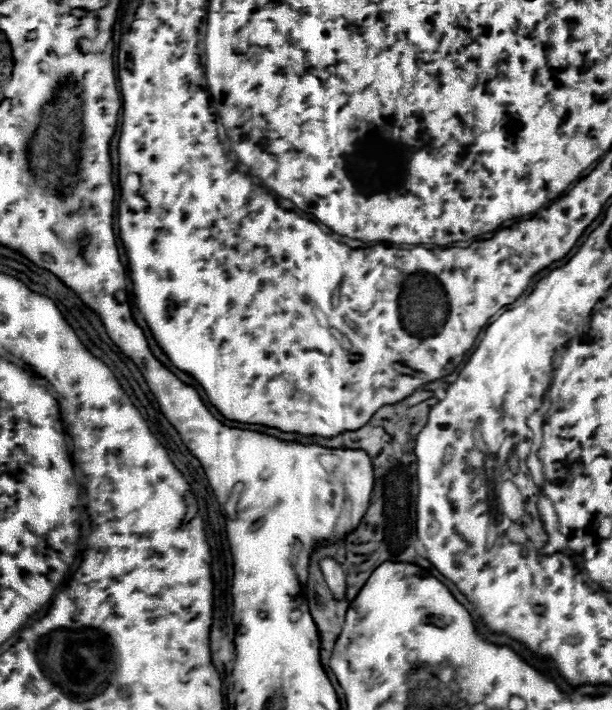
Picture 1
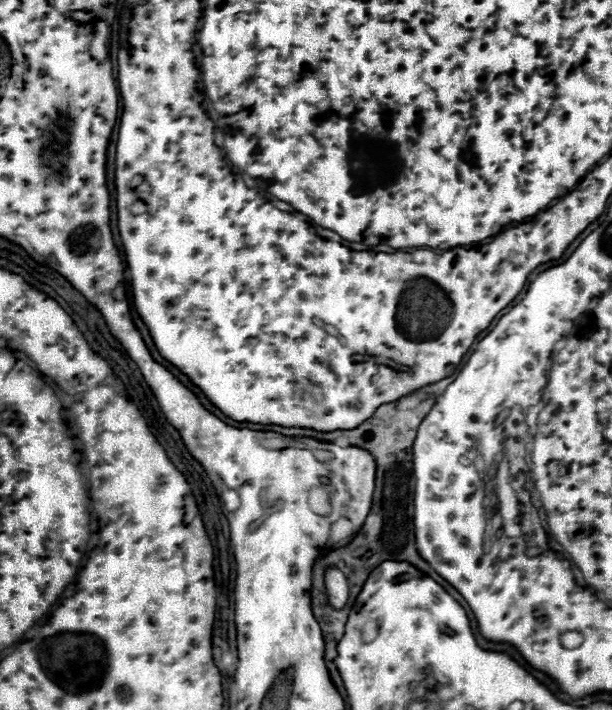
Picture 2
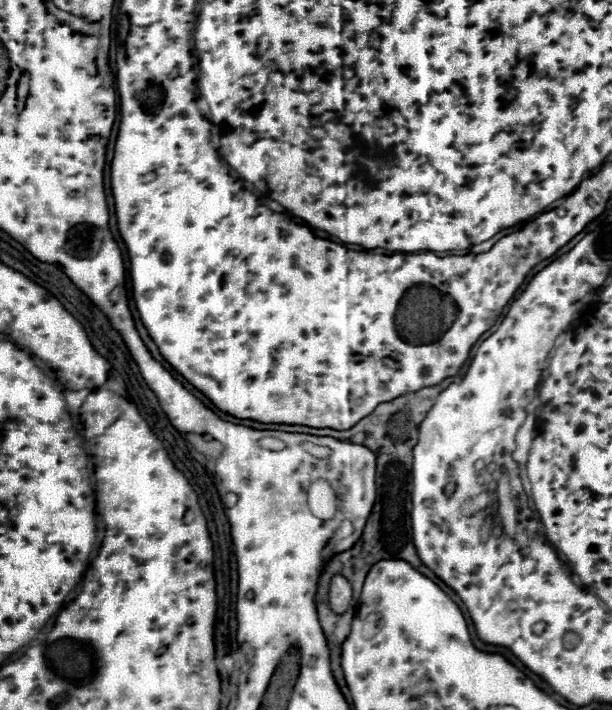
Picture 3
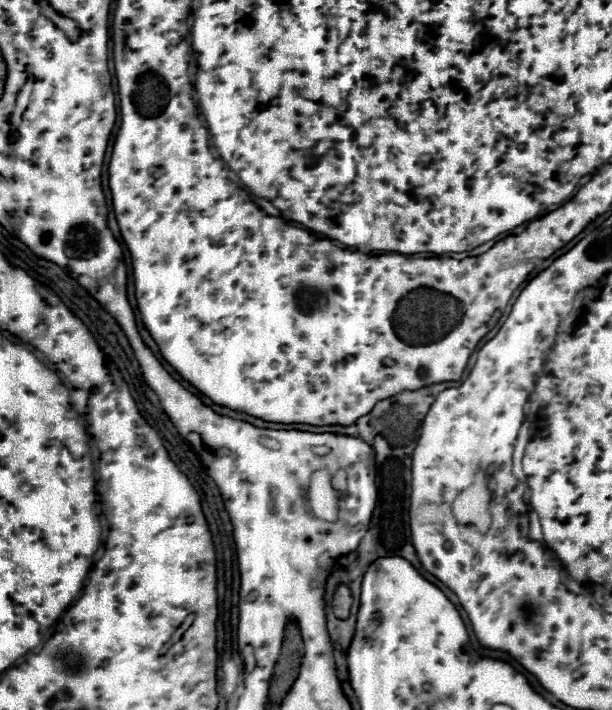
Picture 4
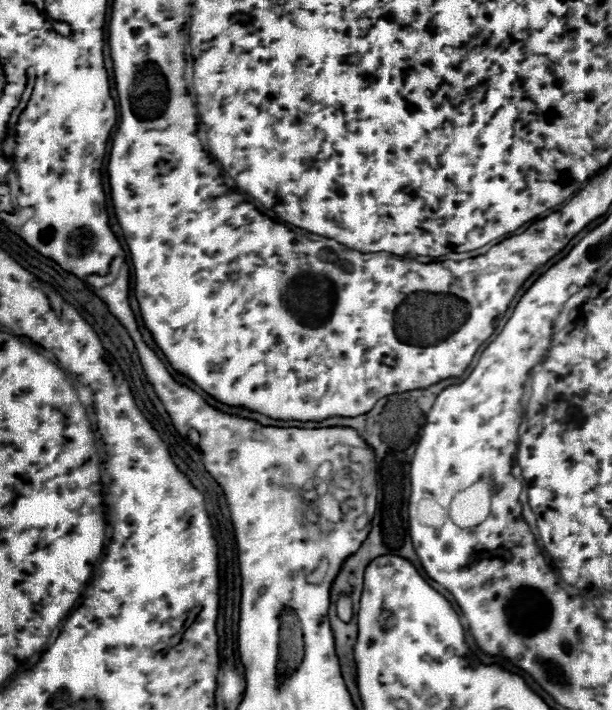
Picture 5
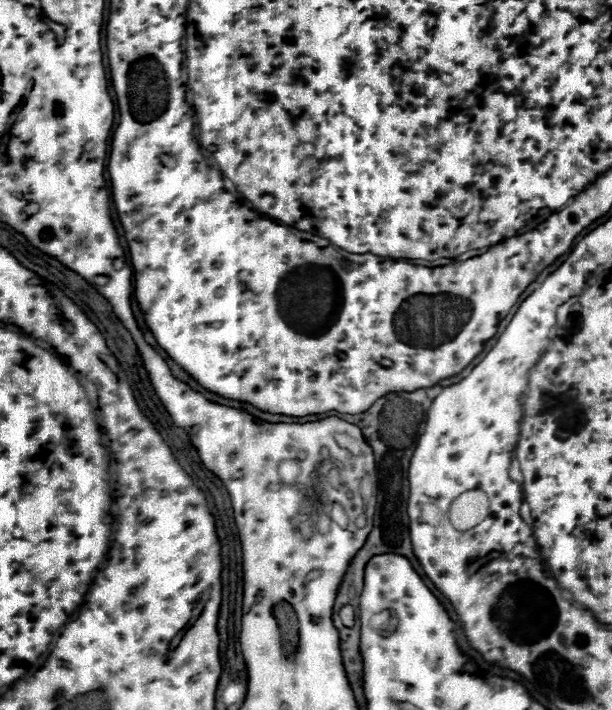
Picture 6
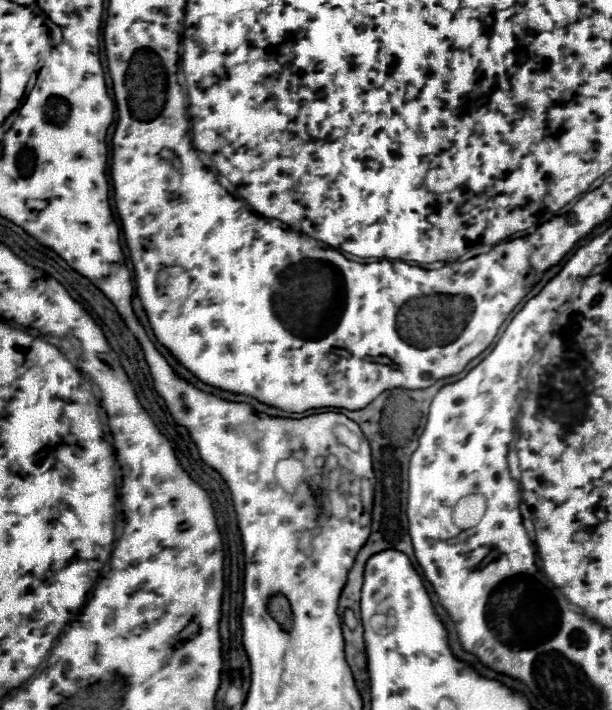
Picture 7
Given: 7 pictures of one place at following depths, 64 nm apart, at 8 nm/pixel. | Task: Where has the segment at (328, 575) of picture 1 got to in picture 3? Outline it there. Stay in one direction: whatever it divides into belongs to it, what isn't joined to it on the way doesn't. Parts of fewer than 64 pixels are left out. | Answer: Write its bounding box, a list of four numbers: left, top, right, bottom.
[330,576,352,614]

